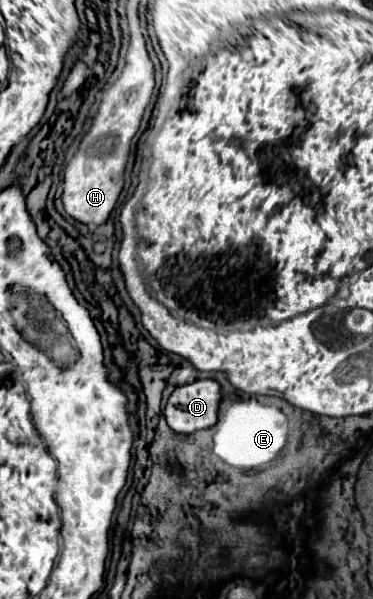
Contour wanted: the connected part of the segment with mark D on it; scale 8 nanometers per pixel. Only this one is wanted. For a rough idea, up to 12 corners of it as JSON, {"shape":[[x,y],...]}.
{"shape":[[222,385],[178,387],[164,409],[172,431],[190,435],[218,421]]}

